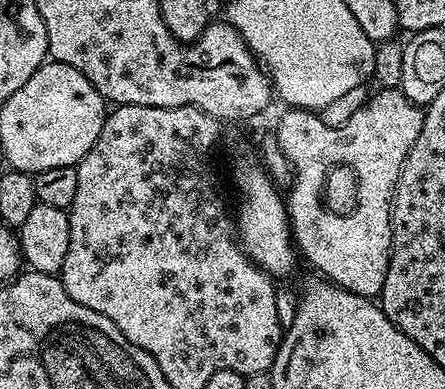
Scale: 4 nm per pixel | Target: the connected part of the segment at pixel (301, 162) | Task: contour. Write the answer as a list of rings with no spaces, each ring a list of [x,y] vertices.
[[[398,88],[380,89],[378,93],[372,93],[365,105],[357,108],[357,112],[353,112],[353,116],[349,116],[349,120],[345,120],[345,124],[340,126],[325,124],[318,113],[310,110],[287,108],[284,109],[284,114],[279,118],[279,127],[273,130],[273,136],[279,141],[281,152],[291,165],[293,175],[293,181],[290,183],[290,186],[292,185],[291,195],[288,193],[285,201],[287,203],[287,216],[291,219],[291,237],[296,251],[301,255],[302,261],[304,258],[319,273],[316,275],[322,276],[326,281],[353,292],[357,296],[370,299],[382,294],[385,276],[389,272],[389,260],[391,259],[391,201],[395,195],[395,185],[401,176],[403,161],[407,159],[407,153],[413,148],[413,144],[421,132],[424,115],[421,107],[408,100],[403,95],[403,91]]]

